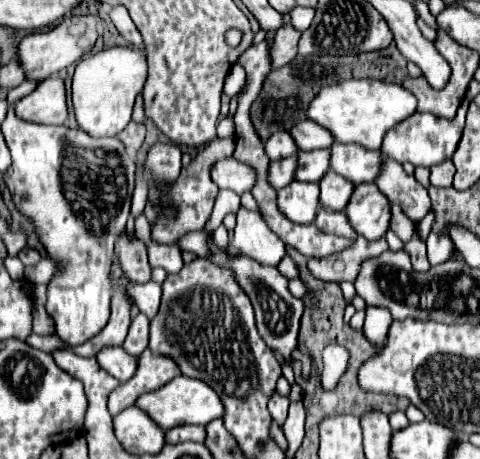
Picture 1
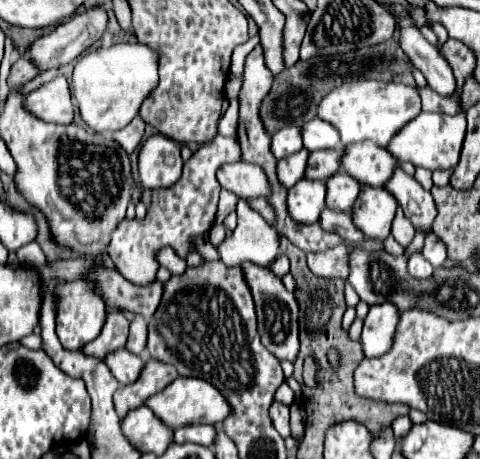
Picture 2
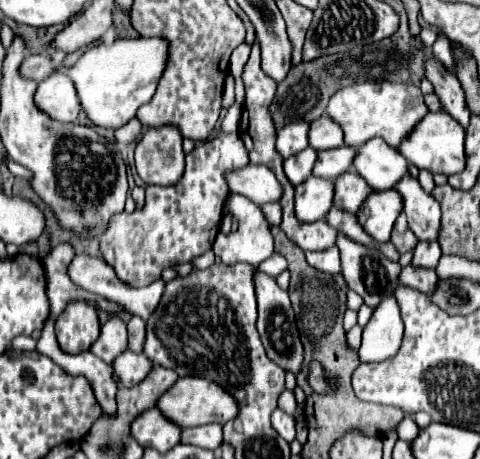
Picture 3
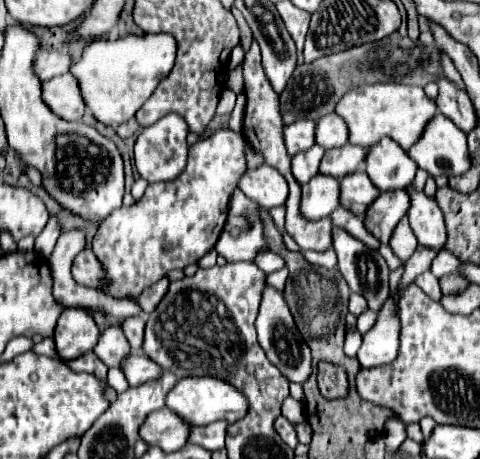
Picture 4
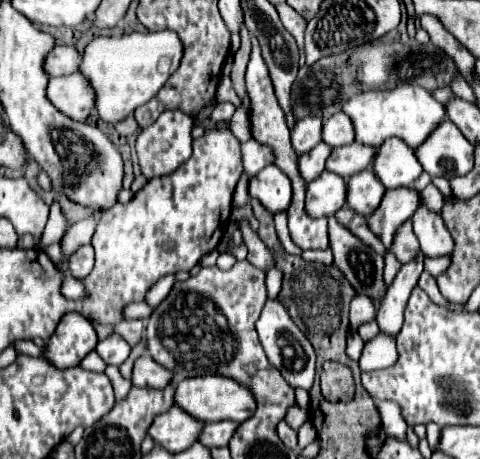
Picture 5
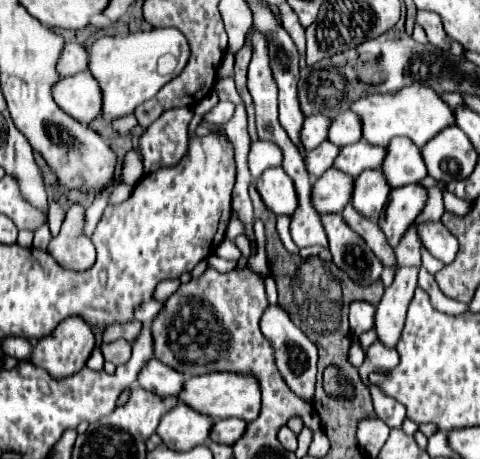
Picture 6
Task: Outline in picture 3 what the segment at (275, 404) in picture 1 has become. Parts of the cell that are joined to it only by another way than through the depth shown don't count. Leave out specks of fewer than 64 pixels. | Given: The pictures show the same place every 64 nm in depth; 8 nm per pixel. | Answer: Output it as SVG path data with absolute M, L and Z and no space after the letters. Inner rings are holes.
M276 408L272 412L272 426L274 430L286 440L292 442L296 438L296 430L294 430L294 418L290 418L286 412L282 412L280 408Z

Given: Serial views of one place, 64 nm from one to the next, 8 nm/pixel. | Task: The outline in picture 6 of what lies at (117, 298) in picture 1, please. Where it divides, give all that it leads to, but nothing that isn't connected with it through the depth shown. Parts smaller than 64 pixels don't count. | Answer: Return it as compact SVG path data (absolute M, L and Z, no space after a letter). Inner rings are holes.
M120 338L120 340L112 342L112 344L102 344L102 354L104 354L104 358L106 358L108 362L114 362L116 366L126 364L126 362L130 360L130 352L132 352L130 342L124 340L124 338Z

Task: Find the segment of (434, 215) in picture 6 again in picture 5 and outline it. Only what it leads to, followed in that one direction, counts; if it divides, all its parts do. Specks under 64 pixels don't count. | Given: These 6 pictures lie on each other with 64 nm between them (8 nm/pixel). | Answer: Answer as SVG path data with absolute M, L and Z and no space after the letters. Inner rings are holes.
M428 184L428 186L422 190L422 200L424 200L424 204L426 204L426 208L428 208L430 212L440 214L440 208L444 206L444 200L442 200L440 190L438 190L434 184Z

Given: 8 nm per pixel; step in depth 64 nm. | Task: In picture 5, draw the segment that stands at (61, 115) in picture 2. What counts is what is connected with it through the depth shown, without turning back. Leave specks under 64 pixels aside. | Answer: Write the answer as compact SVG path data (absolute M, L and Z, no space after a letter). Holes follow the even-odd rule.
M80 72L52 78L48 84L48 98L62 114L78 122L90 118L96 102L96 96L92 96L92 84L88 84Z

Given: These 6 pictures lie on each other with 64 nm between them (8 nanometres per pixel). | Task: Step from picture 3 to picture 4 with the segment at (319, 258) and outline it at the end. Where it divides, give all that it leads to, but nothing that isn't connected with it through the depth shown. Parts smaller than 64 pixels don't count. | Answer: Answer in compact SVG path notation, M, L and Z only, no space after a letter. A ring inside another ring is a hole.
M326 250L326 252L304 252L304 258L310 262L310 264L316 264L316 266L324 266L324 268L334 268L336 266L336 254L334 250Z

